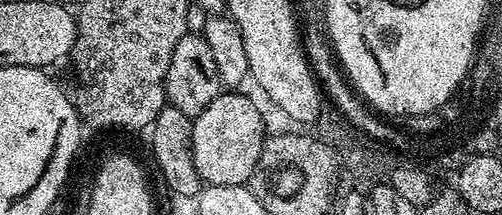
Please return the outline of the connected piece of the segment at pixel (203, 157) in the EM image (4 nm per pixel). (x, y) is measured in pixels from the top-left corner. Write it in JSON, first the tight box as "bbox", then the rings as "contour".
{"bbox":[193,89,267,187],"contour":[[[229,89],[217,95],[203,113],[193,119],[193,160],[206,184],[239,187],[252,180],[267,138],[261,111],[245,95]]]}

